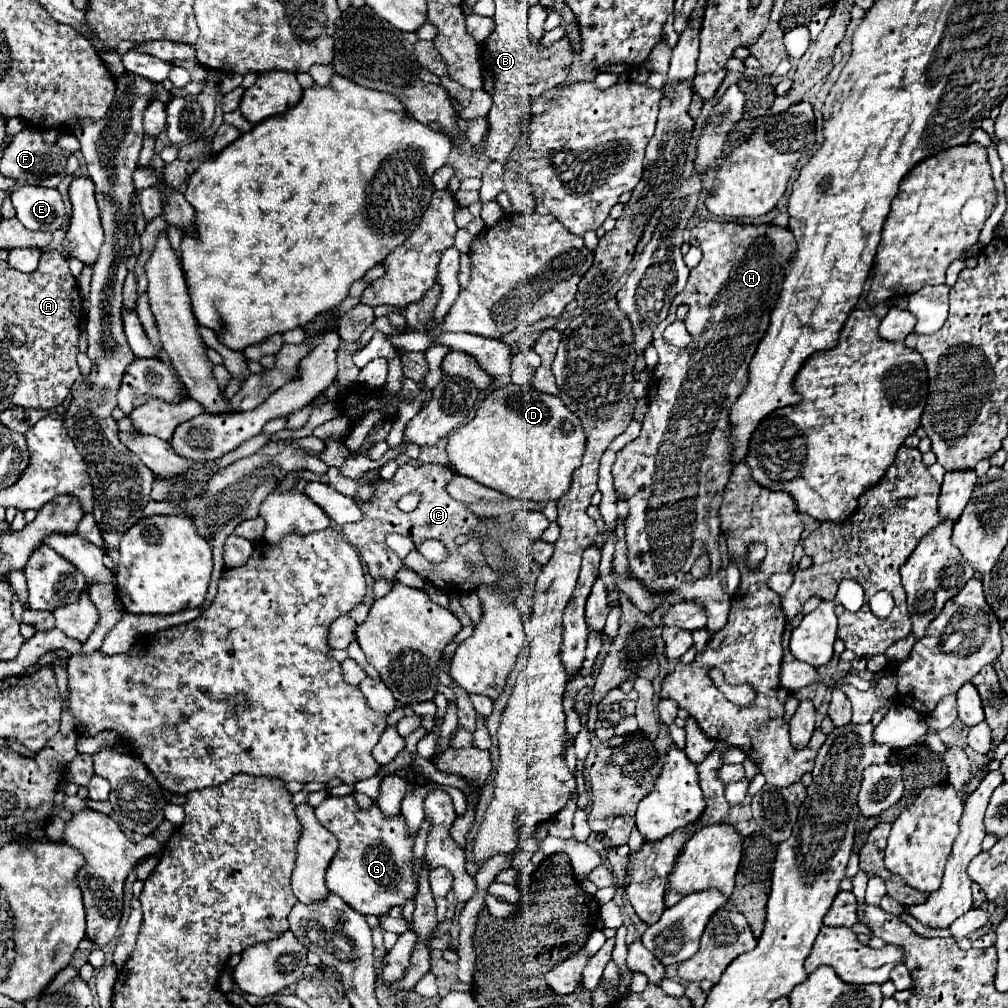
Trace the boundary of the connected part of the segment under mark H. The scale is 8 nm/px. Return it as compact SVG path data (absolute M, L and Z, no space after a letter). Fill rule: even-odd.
M699 221L693 229L691 229L691 239L689 239L691 245L699 247L703 251L703 259L699 261L697 267L691 269L689 273L689 279L687 279L687 285L685 289L671 301L671 307L669 307L669 315L665 317L663 323L659 323L655 329L653 329L653 347L657 349L659 353L659 363L653 371L653 377L649 381L649 409L645 413L645 419L641 423L641 435L637 439L633 439L631 443L627 443L619 453L617 453L617 459L613 463L613 479L615 479L615 491L617 491L617 497L623 499L627 505L629 505L629 519L625 521L625 533L627 533L627 549L629 549L629 571L631 575L645 587L649 589L651 593L655 595L679 595L683 601L693 601L697 605L703 605L705 607L705 613L707 613L707 631L709 633L717 633L725 627L727 623L727 615L729 615L729 603L731 603L731 595L727 595L721 587L721 577L719 577L719 569L721 569L721 555L719 555L719 535L721 535L721 525L719 525L719 505L721 505L721 495L723 495L723 489L725 489L725 483L731 475L731 469L733 469L733 459L731 459L731 453L733 453L733 439L731 439L731 427L729 427L729 411L733 407L733 403L739 399L739 395L743 393L743 389L747 387L749 383L749 363L751 363L751 357L755 355L757 351L757 345L761 341L761 337L765 335L767 327L769 327L769 315L771 315L771 305L777 303L779 299L779 291L781 291L781 285L783 285L783 269L785 269L785 263L795 255L797 251L797 243L795 243L795 237L793 233L787 229L787 227L777 227L777 225L739 225L739 223L723 223L723 221ZM679 305L687 305L689 307L689 313L685 317L685 327L691 335L691 343L683 349L677 349L673 345L669 345L665 339L663 339L663 331L665 327L675 319L675 309ZM701 551L707 551L709 557L711 557L711 571L707 577L703 579L693 579L691 573L689 573L689 567L693 565L695 557L701 553Z

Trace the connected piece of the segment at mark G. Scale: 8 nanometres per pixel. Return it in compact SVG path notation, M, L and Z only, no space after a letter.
M353 795L327 797L315 815L339 839L339 849L327 867L327 887L345 903L363 915L383 915L393 905L403 907L409 897L415 897L417 883L413 881L413 841L407 837L403 815L387 819L379 807L361 811Z

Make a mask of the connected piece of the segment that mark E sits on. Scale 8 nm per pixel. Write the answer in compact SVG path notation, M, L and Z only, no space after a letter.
M23 185L11 191L17 219L31 231L55 231L63 225L65 205L57 189Z

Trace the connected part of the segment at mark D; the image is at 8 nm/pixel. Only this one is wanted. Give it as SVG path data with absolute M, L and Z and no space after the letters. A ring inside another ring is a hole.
M509 383L491 391L481 403L475 417L459 427L447 441L447 457L451 469L457 475L465 475L483 483L485 487L503 491L509 497L529 499L529 501L557 501L571 483L571 473L581 465L581 455L585 451L585 433L577 415L561 403L559 397L539 393L533 387L521 387Z

